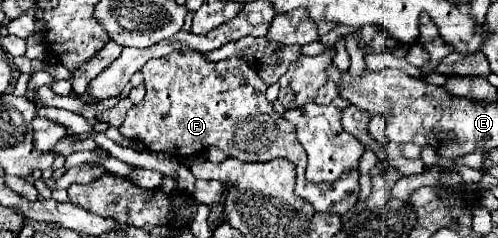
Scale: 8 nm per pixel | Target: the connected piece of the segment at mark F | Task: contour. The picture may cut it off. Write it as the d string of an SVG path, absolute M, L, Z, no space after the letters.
M175 50L165 58L149 60L141 74L145 78L145 98L133 106L119 132L127 140L139 140L153 152L173 156L191 156L203 152L207 146L217 146L227 156L243 162L265 162L273 158L287 158L297 168L295 194L305 198L317 212L345 214L355 206L359 192L359 174L343 174L333 184L307 184L303 180L307 154L293 134L293 126L273 110L265 98L265 82L253 68L239 58L221 62L207 62L201 52Z

